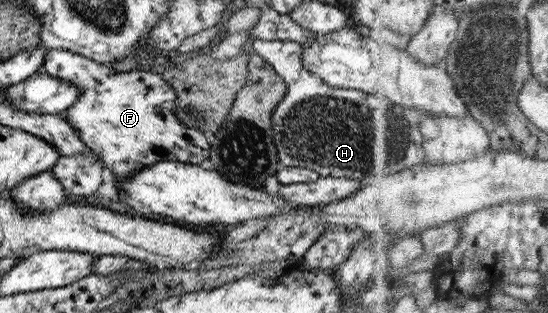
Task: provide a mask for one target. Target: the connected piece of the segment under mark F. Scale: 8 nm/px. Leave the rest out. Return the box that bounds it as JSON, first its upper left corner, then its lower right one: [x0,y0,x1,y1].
[40,49,209,190]

